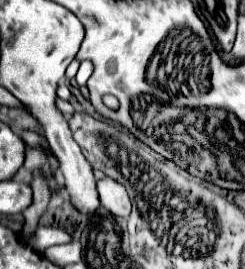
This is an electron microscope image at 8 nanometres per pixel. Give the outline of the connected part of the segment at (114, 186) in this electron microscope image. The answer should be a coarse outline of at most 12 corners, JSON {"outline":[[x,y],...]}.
{"outline":[[98,181],[102,207],[116,217],[128,217],[132,201],[118,181]]}

